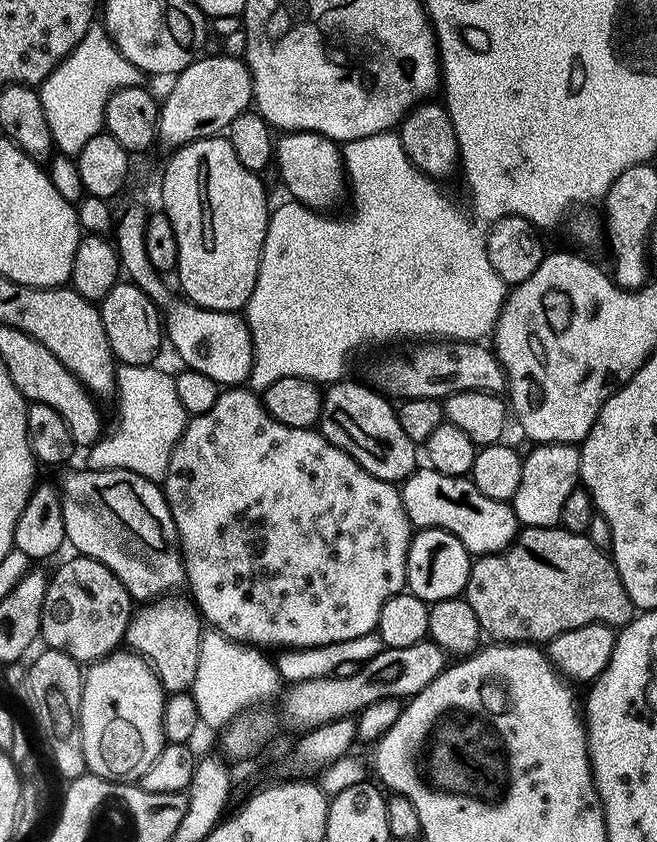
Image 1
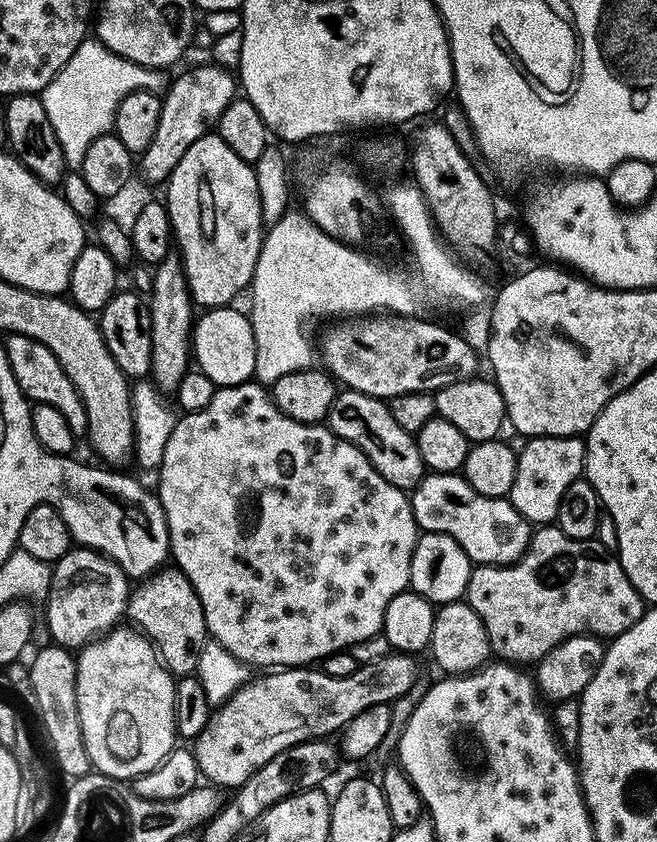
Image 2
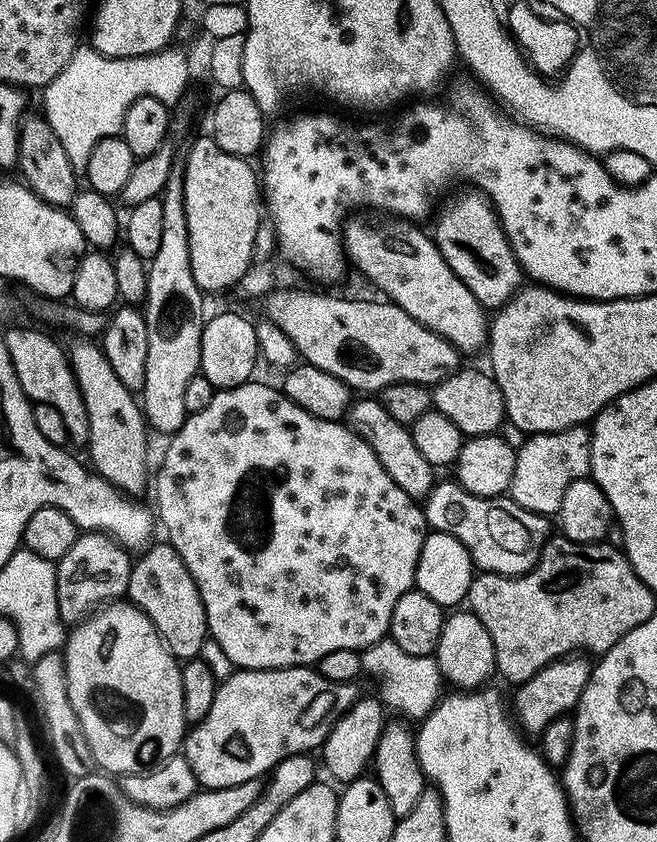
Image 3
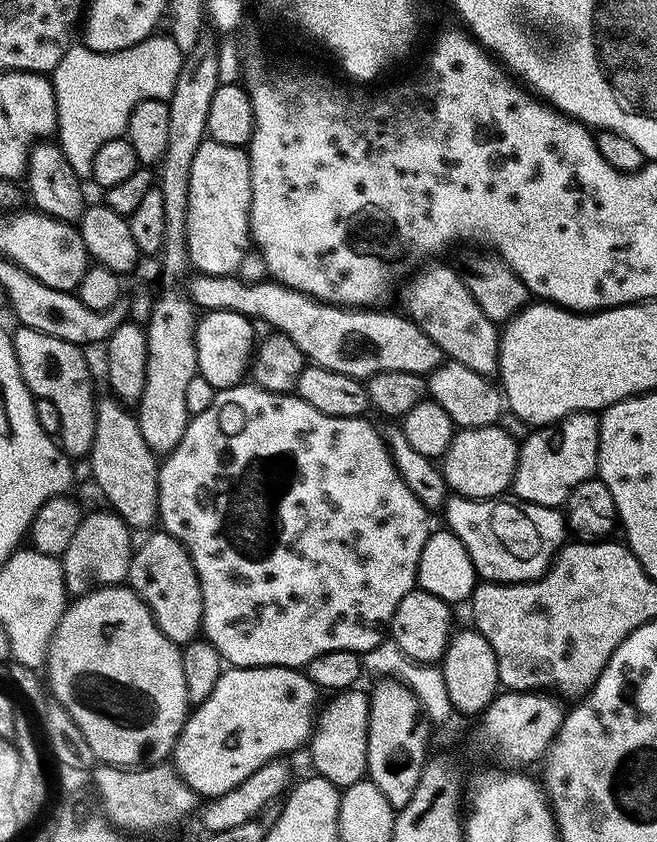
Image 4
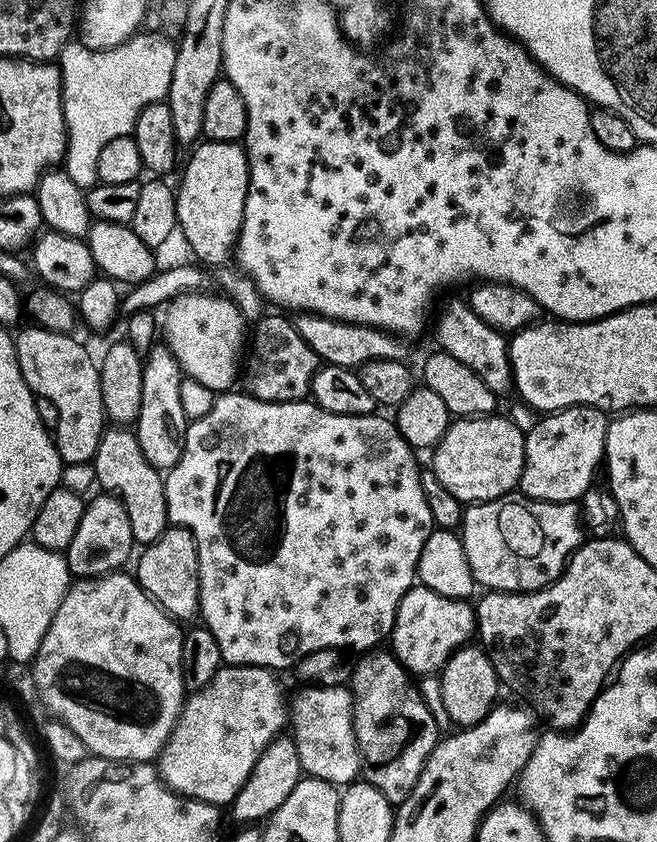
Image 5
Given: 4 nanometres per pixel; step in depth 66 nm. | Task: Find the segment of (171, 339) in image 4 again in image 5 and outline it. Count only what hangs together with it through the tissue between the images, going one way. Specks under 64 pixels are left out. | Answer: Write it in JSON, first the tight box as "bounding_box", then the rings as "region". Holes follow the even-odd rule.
{"bounding_box":[134,346,190,468],"region":[[[156,346],[148,352],[142,374],[142,410],[138,414],[134,431],[142,454],[155,468],[172,468],[182,458],[184,435],[188,433],[190,419],[183,412],[180,385],[182,371],[175,355],[167,346]]]}

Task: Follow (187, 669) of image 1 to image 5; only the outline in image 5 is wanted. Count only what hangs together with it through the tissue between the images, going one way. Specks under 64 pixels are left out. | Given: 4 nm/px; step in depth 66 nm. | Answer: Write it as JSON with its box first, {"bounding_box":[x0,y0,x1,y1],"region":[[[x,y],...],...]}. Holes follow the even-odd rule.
{"bounding_box":[134,525,200,622],"region":[[[171,525],[163,535],[153,539],[141,554],[134,569],[136,581],[144,593],[155,600],[173,620],[185,622],[197,615],[200,606],[200,567],[197,562],[196,539],[186,527]]]}

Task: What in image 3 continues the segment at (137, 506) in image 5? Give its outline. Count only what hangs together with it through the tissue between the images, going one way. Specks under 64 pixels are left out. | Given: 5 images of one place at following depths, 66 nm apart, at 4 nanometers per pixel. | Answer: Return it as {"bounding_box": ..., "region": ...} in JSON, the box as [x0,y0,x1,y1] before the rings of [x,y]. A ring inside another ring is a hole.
{"bounding_box":[67,338,150,498],"region":[[[92,338],[73,339],[72,345],[67,345],[68,363],[72,365],[72,373],[78,382],[78,390],[86,406],[86,418],[90,422],[86,451],[92,459],[91,467],[103,480],[108,480],[119,492],[136,498],[140,491],[150,484],[150,468],[148,472],[148,436],[150,429],[144,419],[144,410],[141,401],[126,386],[122,386],[118,374],[114,374],[110,362],[106,362],[103,347]]]}

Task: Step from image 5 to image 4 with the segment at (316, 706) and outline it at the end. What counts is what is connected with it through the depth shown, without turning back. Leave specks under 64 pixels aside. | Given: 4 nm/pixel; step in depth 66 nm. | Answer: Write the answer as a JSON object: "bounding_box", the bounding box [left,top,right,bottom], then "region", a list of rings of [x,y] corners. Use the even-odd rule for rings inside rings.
{"bounding_box":[310,690,369,790],"region":[[[345,690],[333,695],[328,705],[321,707],[318,719],[314,724],[314,731],[310,741],[312,748],[312,764],[315,775],[326,778],[337,788],[343,790],[349,788],[354,782],[365,779],[368,770],[368,706],[369,697],[360,693],[360,690]]]}

